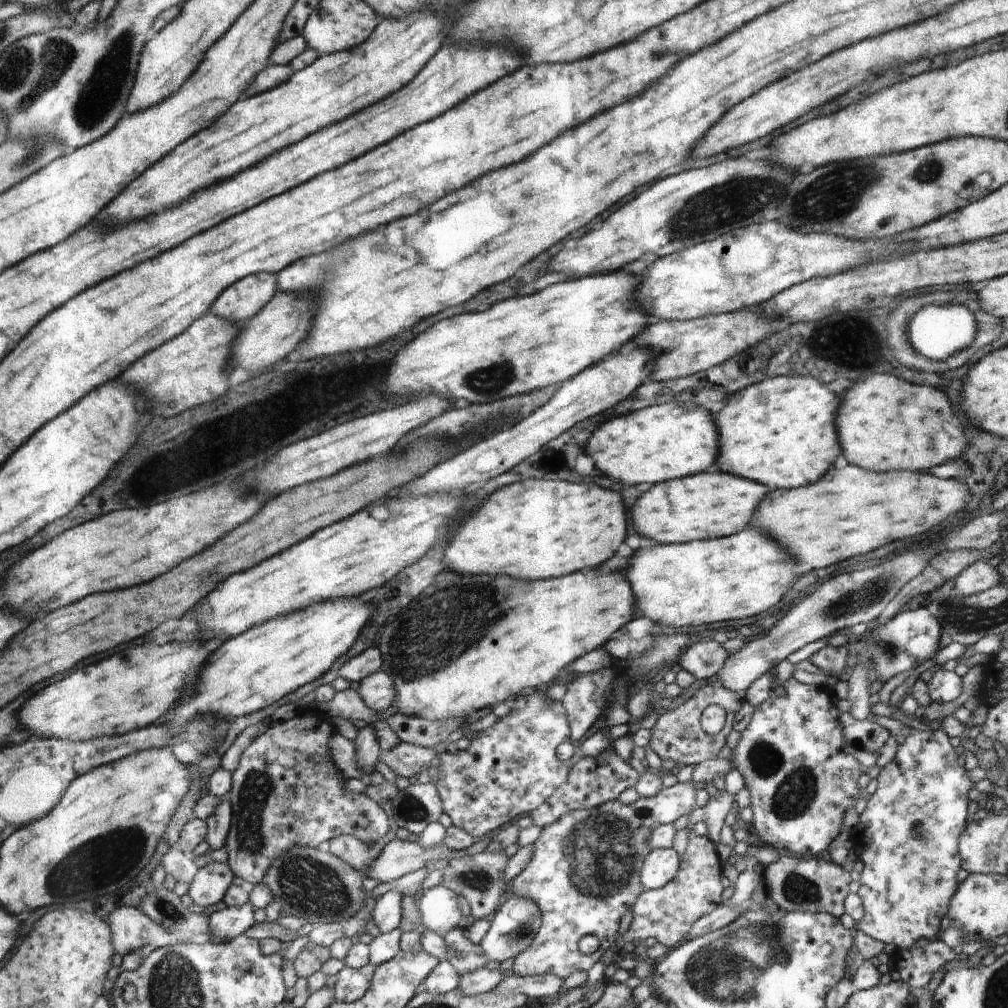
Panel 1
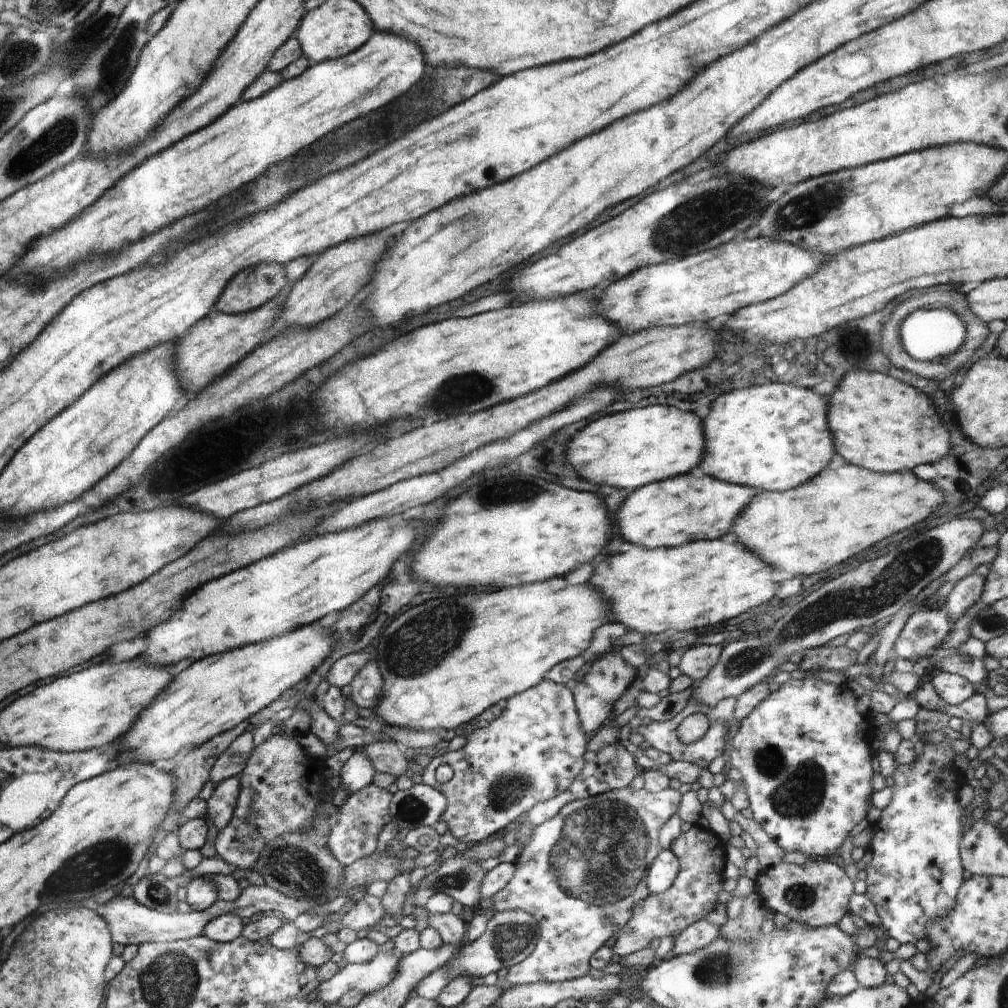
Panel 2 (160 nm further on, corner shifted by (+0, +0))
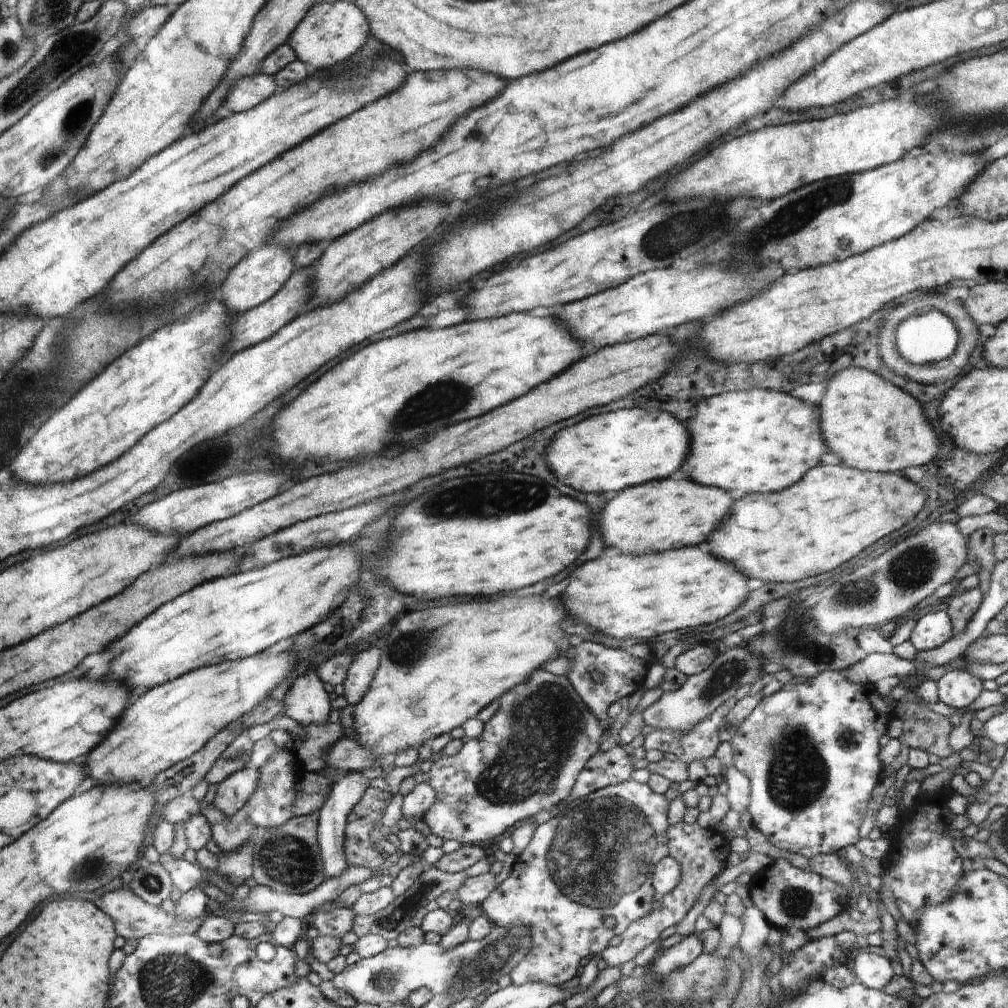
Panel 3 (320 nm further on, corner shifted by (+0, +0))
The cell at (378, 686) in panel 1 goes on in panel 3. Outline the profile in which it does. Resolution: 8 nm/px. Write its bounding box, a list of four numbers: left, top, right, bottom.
[343,647,381,705]

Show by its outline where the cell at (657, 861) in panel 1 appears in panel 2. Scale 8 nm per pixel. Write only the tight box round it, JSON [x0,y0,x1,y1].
[645,849,679,894]

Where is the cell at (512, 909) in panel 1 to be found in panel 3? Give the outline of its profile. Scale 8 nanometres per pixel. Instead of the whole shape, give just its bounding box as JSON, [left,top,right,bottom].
[331,925,531,1007]

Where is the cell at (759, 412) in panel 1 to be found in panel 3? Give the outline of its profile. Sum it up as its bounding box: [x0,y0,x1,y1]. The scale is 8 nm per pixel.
[682,391,828,492]

